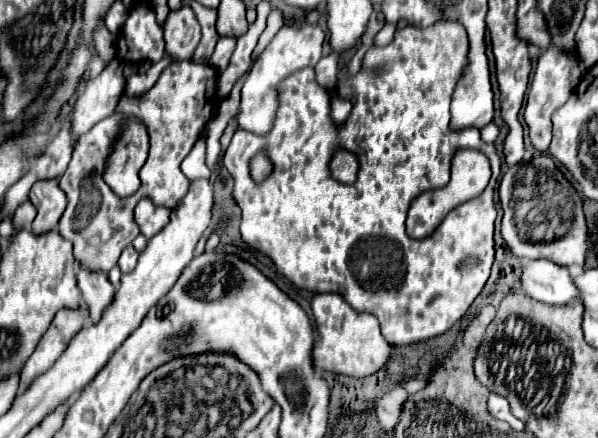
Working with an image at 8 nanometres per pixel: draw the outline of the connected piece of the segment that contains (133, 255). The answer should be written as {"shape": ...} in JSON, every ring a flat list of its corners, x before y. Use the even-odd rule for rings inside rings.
{"shape":[[128,245,120,255,118,267,122,269,122,273,130,273,136,267,136,261,138,261,138,251,132,245]]}

